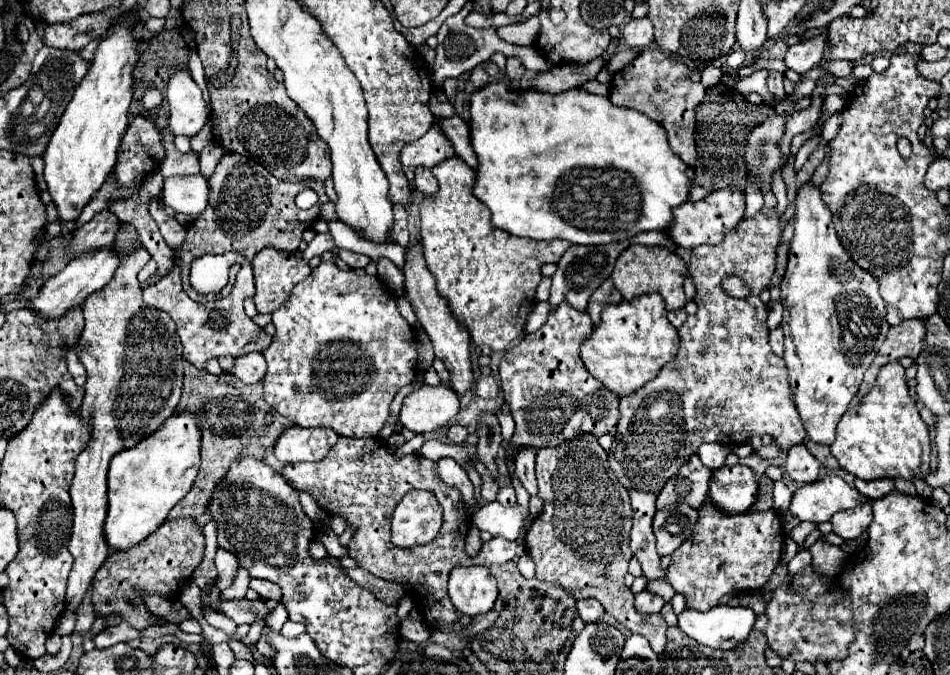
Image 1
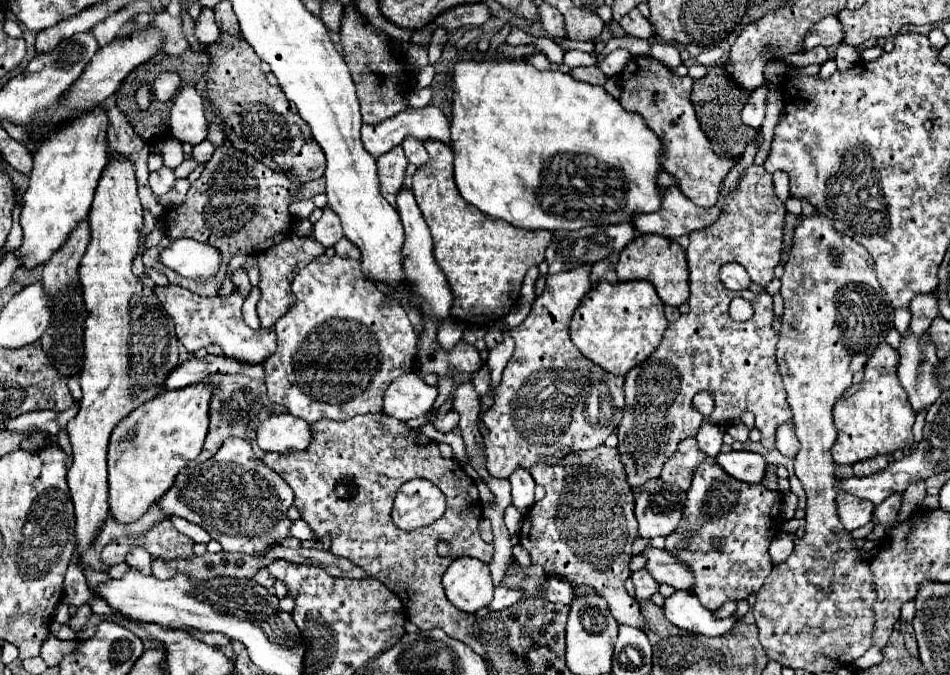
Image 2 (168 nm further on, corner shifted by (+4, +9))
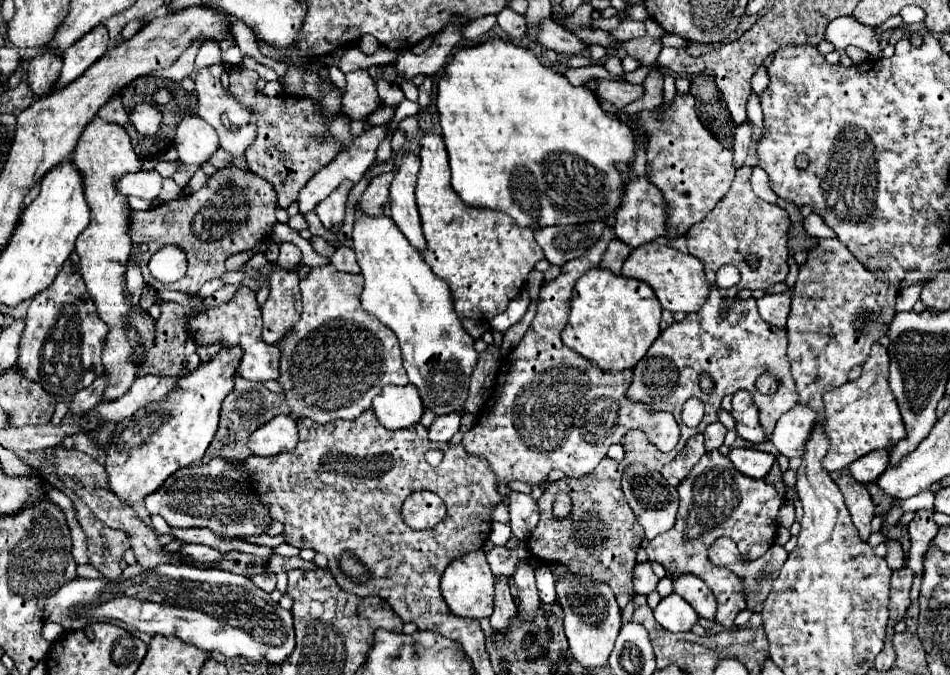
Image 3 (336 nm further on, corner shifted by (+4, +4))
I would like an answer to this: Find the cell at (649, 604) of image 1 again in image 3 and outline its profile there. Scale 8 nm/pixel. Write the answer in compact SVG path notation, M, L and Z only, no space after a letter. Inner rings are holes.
M638 563L634 567L634 591L640 595L648 595L656 589L658 577L654 575L650 563Z

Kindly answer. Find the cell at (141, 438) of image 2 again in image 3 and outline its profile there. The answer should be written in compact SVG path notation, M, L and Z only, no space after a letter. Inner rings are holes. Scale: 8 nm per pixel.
M238 347L222 349L216 357L202 363L196 371L188 373L182 379L182 385L172 389L164 399L154 401L152 405L138 409L132 417L126 417L124 421L120 421L116 425L116 433L112 435L112 441L108 445L104 467L108 473L108 485L120 501L124 501L128 505L136 503L136 501L144 501L148 495L152 495L156 489L160 489L162 483L172 473L176 473L178 469L192 465L204 457L204 453L206 453L206 449L208 449L208 445L214 439L216 429L218 429L220 405L222 405L224 397L234 387L234 373L236 373L236 367L240 363L240 357L242 357L242 353Z

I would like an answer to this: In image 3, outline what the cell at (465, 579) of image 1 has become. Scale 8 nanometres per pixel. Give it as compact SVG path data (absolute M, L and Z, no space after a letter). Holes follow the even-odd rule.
M484 551L468 553L460 559L454 559L444 575L442 575L442 597L446 599L450 611L458 617L472 617L482 619L492 615L492 597L494 597L494 575L490 571L490 565L484 557Z

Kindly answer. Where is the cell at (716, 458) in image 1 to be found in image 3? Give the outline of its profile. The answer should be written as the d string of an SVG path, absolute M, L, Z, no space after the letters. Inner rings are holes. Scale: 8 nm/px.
M712 423L706 427L704 431L704 447L706 451L714 451L724 443L724 435L726 435L726 427L722 423Z

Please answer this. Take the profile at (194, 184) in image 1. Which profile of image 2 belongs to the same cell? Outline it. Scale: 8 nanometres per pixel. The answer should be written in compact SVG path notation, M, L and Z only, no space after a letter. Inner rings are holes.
M162 166L162 168L156 170L156 172L150 172L150 178L148 178L148 186L152 188L152 192L154 192L156 196L162 196L162 194L166 194L168 190L172 190L174 182L176 182L174 170L170 170L170 168L166 168L166 166Z

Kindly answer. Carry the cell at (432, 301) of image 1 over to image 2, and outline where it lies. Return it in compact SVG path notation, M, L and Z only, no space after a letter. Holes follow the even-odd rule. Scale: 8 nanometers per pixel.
M400 188L398 196L396 196L396 210L402 218L402 224L404 224L404 230L406 230L406 242L404 242L404 248L402 248L402 262L404 262L404 268L406 268L406 274L408 274L408 280L412 282L412 286L416 288L414 292L420 294L424 298L424 310L432 316L438 316L438 320L446 320L450 318L450 308L452 308L452 292L444 280L444 274L440 272L436 260L434 260L434 254L432 254L432 236L430 236L430 228L426 226L424 218L422 218L422 212L414 200L414 194L410 188Z

